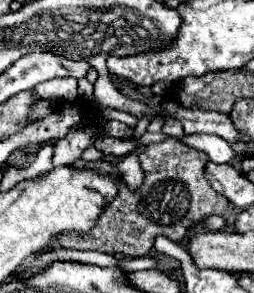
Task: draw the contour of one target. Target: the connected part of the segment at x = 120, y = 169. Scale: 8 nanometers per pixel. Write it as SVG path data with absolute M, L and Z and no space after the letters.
M130 153L126 159L122 159L118 165L111 165L105 161L85 161L78 159L73 163L74 168L102 169L108 174L120 173L130 189L138 189L144 181L144 171L138 163L136 153Z

